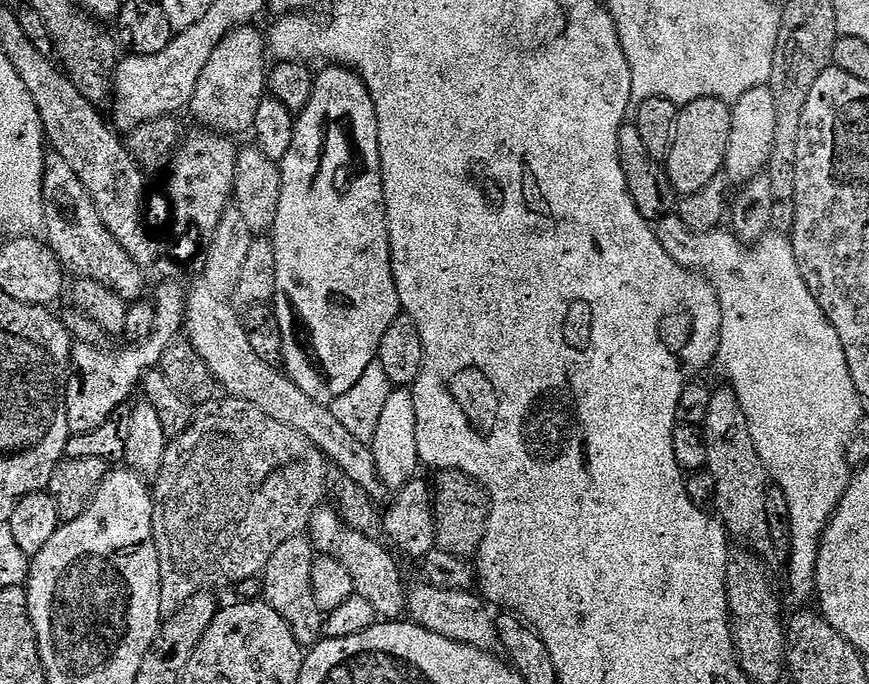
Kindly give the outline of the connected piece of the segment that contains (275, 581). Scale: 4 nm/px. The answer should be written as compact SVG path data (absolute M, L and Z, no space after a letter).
M307 535L290 538L290 542L282 542L278 550L270 558L270 562L262 573L262 600L269 604L290 626L294 638L299 642L300 647L311 650L325 639L324 618L325 611L318 606L314 598L314 582L311 575L314 571L316 556L312 547L311 539Z

